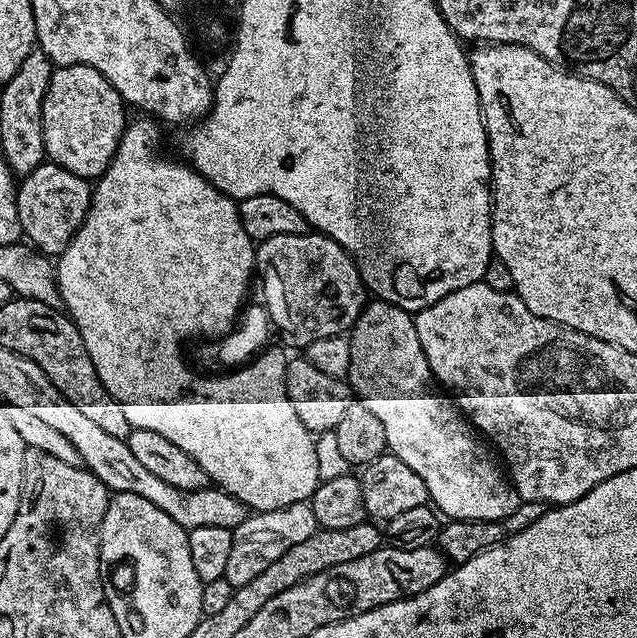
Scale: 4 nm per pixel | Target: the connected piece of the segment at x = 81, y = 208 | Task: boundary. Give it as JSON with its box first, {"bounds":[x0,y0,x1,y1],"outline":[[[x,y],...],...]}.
{"bounds":[16,162,93,257],"outline":[[[45,162],[38,165],[29,176],[25,176],[19,181],[16,189],[16,205],[18,206],[21,233],[45,256],[59,257],[60,253],[66,250],[66,246],[72,243],[73,236],[85,227],[85,220],[92,202],[92,189],[93,185],[85,177],[66,170],[60,164]]]}

